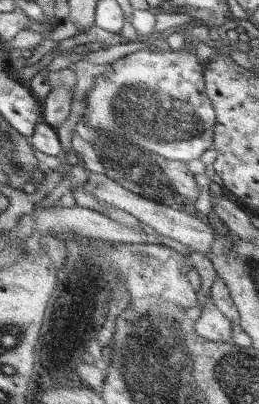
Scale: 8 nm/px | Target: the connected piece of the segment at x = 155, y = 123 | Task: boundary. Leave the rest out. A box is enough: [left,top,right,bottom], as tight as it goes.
[83,46,215,165]

